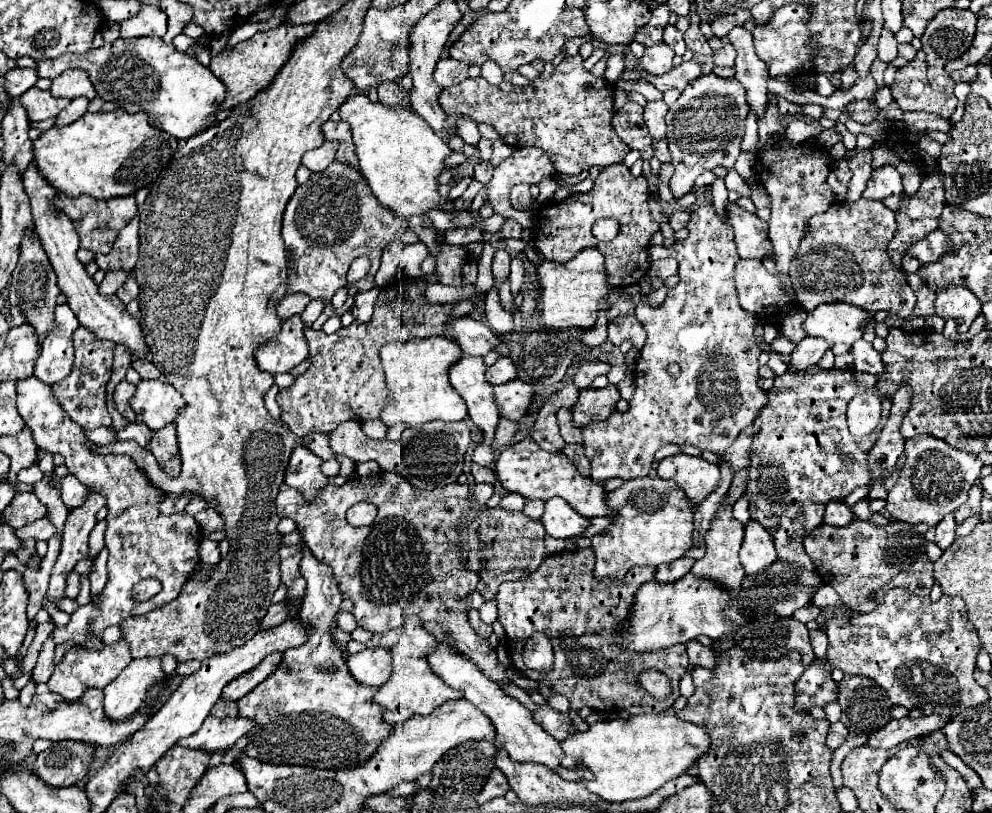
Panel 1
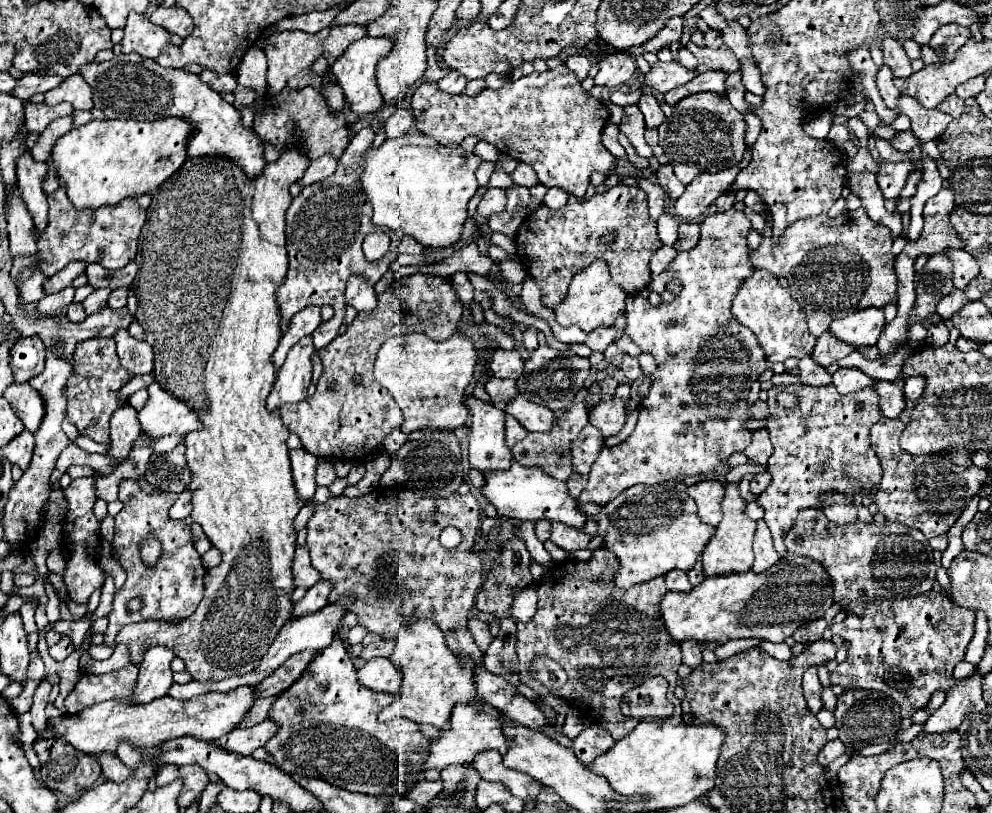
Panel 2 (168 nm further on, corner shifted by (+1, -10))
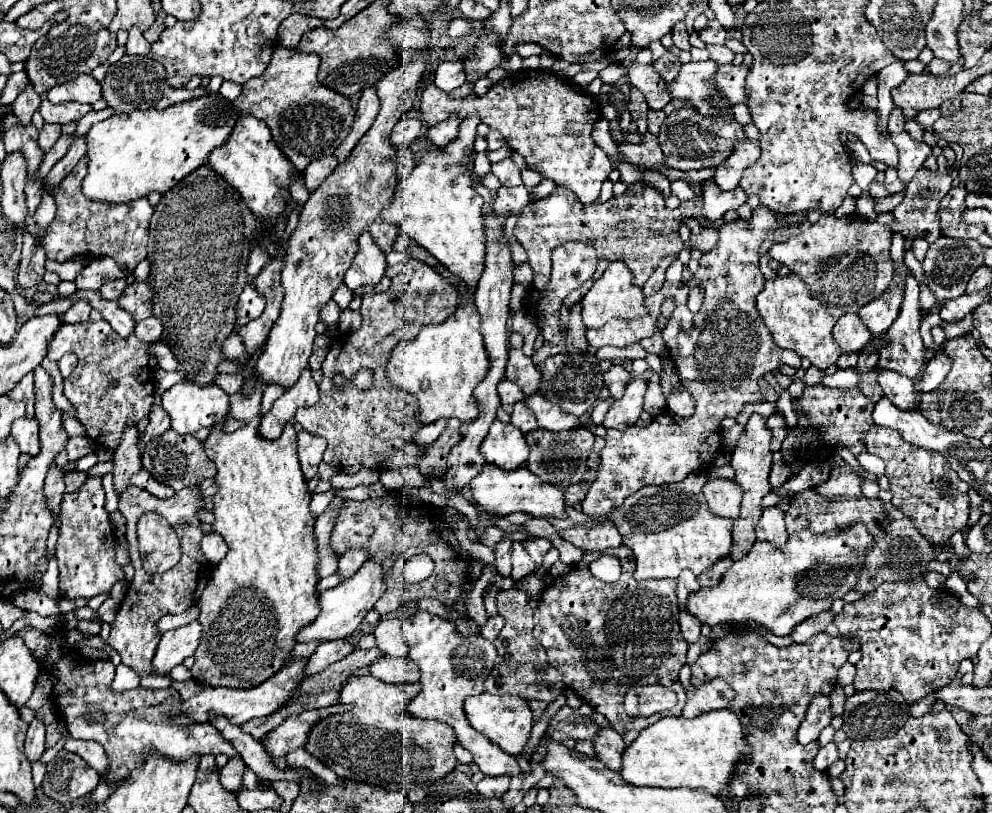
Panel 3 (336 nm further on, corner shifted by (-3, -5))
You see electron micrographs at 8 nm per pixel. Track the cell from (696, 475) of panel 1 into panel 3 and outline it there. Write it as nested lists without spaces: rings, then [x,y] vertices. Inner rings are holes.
[[[712,478],[702,488],[710,512],[724,516],[724,518],[738,518],[740,516],[740,502],[742,502],[742,488],[734,480],[726,478]]]

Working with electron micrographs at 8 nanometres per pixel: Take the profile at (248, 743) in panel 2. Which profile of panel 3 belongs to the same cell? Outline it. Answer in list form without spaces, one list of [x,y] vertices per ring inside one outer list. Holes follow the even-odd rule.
[[[334,704],[328,708],[320,708],[320,710],[292,714],[278,728],[274,728],[272,732],[268,732],[262,738],[262,746],[274,758],[286,756],[286,754],[306,746],[312,726],[316,726],[320,720],[340,714],[340,712],[348,712],[348,710],[352,710],[350,704]]]

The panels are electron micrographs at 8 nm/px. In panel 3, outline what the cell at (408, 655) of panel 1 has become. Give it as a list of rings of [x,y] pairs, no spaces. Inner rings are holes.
[[[416,612],[410,618],[402,620],[402,636],[410,648],[410,658],[422,670],[422,692],[410,702],[410,712],[422,720],[440,720],[450,724],[456,730],[460,744],[472,752],[474,762],[486,776],[516,776],[520,774],[520,766],[514,756],[500,750],[480,732],[476,732],[464,714],[464,700],[468,696],[476,696],[484,692],[484,680],[492,672],[496,660],[496,648],[492,642],[476,636],[462,636],[456,626],[448,620],[442,620],[430,612]]]

